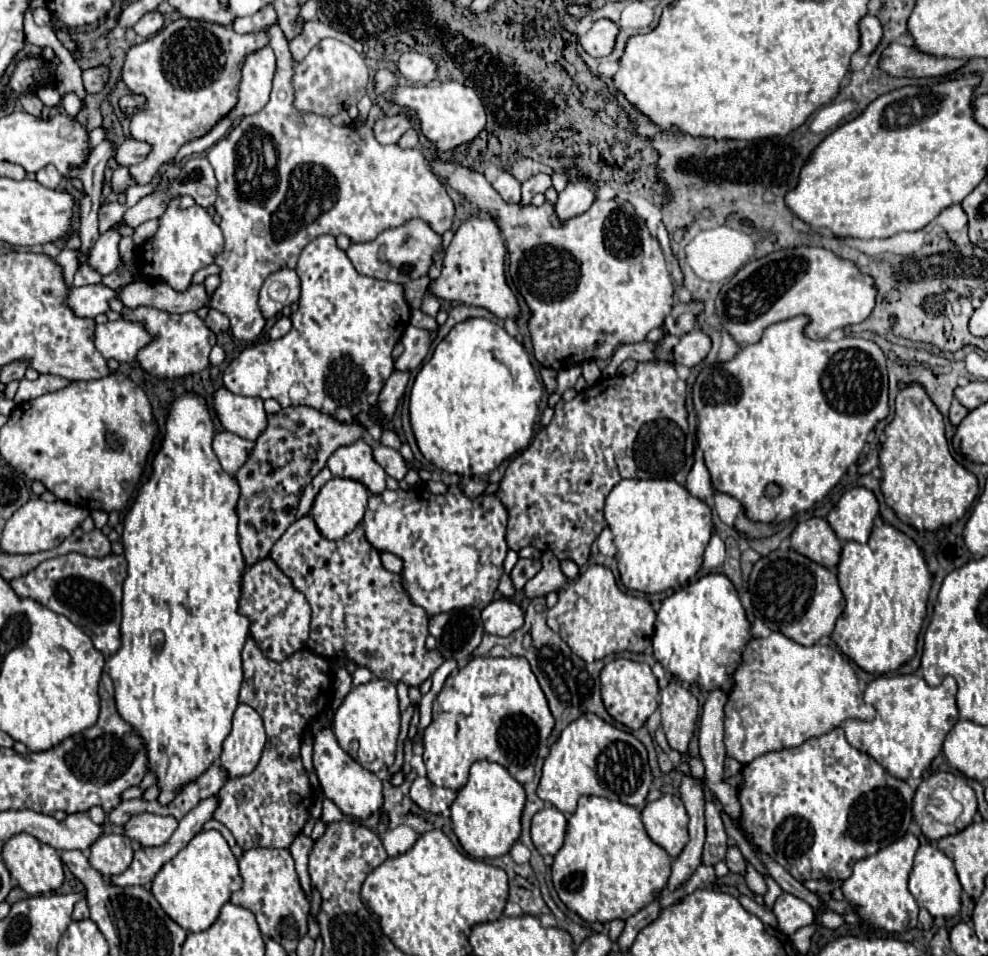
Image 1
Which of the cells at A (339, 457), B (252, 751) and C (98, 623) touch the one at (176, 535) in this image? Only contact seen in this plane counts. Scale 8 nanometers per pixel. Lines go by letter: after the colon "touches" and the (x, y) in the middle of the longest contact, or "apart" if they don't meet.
A: apart
B: touches (229, 733)
C: touches (121, 607)

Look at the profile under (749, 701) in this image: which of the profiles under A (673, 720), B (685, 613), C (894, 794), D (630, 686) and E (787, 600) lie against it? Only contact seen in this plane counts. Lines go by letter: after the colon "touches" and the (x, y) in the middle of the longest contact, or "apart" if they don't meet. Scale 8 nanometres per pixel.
A: apart
B: touches (738, 664)
C: touches (794, 746)
D: apart
E: touches (793, 639)

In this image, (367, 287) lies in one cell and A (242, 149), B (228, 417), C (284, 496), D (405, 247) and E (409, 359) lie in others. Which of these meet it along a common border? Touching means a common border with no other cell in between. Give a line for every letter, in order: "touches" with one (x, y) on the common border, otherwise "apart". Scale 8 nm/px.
A: touches (309, 243)
B: touches (243, 395)
C: touches (328, 414)
D: touches (369, 275)
E: touches (403, 331)

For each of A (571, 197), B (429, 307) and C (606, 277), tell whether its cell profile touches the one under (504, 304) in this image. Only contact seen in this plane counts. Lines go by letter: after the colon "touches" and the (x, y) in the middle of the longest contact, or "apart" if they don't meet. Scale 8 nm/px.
A: apart
B: touches (434, 294)
C: touches (498, 227)

